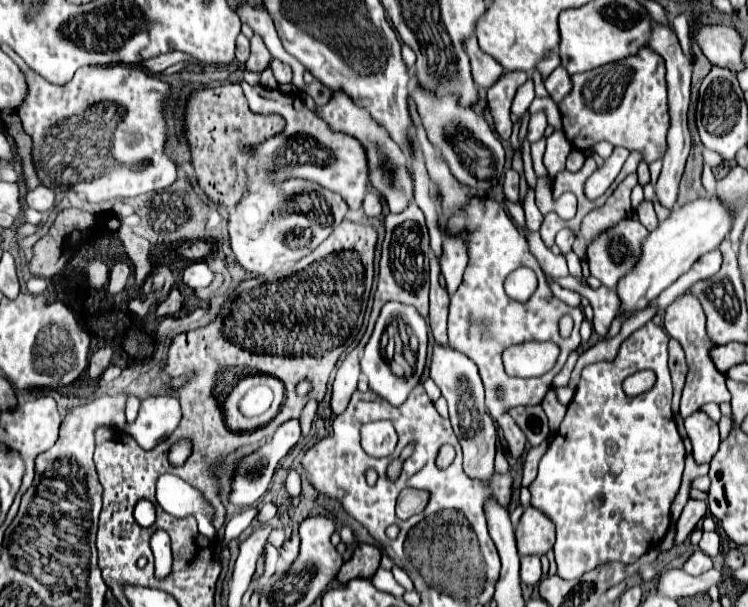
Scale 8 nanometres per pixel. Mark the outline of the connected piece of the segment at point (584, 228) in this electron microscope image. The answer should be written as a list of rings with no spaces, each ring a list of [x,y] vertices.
[[[636,173],[628,175],[616,189],[614,193],[608,197],[606,205],[604,207],[598,207],[594,211],[590,211],[584,219],[582,219],[582,225],[580,225],[580,233],[576,237],[576,243],[574,243],[574,253],[584,259],[586,257],[586,249],[588,245],[598,237],[602,235],[604,231],[612,229],[618,225],[618,221],[622,221],[624,217],[628,217],[632,213],[632,205],[630,205],[630,191],[632,187],[638,183],[638,177]]]

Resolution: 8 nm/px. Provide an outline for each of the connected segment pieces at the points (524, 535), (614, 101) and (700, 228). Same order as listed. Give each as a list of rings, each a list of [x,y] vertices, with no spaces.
[[[528,507],[524,511],[514,533],[520,555],[546,555],[552,549],[554,543],[552,521],[534,507]]]
[[[640,47],[636,55],[628,55],[616,63],[596,67],[586,73],[572,75],[572,91],[566,95],[566,99],[558,105],[562,113],[564,133],[568,141],[584,151],[592,149],[598,141],[608,141],[618,147],[626,147],[630,151],[642,153],[646,163],[652,163],[656,159],[662,159],[666,153],[666,135],[670,129],[670,115],[668,115],[668,93],[666,93],[666,69],[664,59],[650,47]]]
[[[696,199],[696,201],[692,201],[692,203],[688,203],[688,205],[680,207],[680,209],[674,209],[674,211],[670,213],[670,217],[664,219],[664,221],[660,223],[660,227],[656,227],[656,229],[644,239],[640,259],[636,261],[636,265],[632,267],[632,271],[626,273],[626,275],[620,279],[620,283],[616,285],[614,291],[616,291],[618,299],[620,299],[618,315],[626,315],[626,313],[632,313],[632,311],[646,309],[648,303],[650,303],[652,299],[656,299],[666,287],[670,287],[682,273],[686,273],[686,271],[692,267],[692,263],[698,261],[700,255],[704,255],[704,253],[716,249],[718,243],[728,235],[730,227],[732,227],[732,217],[730,217],[728,209],[726,209],[720,201],[716,201],[716,199]]]

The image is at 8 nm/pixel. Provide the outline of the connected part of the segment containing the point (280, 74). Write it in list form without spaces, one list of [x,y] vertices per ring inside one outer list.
[[[274,59],[274,61],[270,63],[270,69],[272,69],[272,73],[274,73],[274,77],[276,77],[276,81],[278,81],[280,85],[292,81],[292,69],[290,69],[288,65],[284,65],[282,61]]]

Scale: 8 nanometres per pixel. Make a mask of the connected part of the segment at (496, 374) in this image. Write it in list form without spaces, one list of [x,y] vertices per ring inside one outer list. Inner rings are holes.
[[[494,199],[470,201],[470,205],[460,215],[454,215],[452,219],[448,219],[446,231],[448,233],[470,231],[470,261],[464,271],[462,285],[450,299],[448,339],[452,347],[456,347],[458,351],[464,351],[464,355],[468,355],[478,365],[480,377],[486,387],[488,413],[492,415],[496,425],[502,429],[508,441],[508,453],[512,457],[520,457],[526,445],[526,435],[522,433],[522,429],[516,425],[516,421],[510,417],[508,411],[518,405],[540,405],[542,403],[544,395],[550,391],[554,375],[566,363],[568,353],[580,345],[578,329],[584,319],[584,313],[580,307],[568,307],[566,303],[562,303],[560,299],[552,295],[538,261],[532,257],[528,249],[526,237],[512,223],[502,203],[496,203]],[[518,267],[530,267],[538,277],[538,289],[526,303],[518,303],[510,299],[502,287],[506,275]],[[564,313],[570,313],[574,319],[574,331],[568,339],[562,339],[558,335],[558,319]],[[524,341],[554,341],[560,347],[556,367],[544,373],[542,377],[534,377],[534,379],[518,379],[518,377],[506,375],[504,365],[502,365],[502,351],[510,345],[518,345]]]

